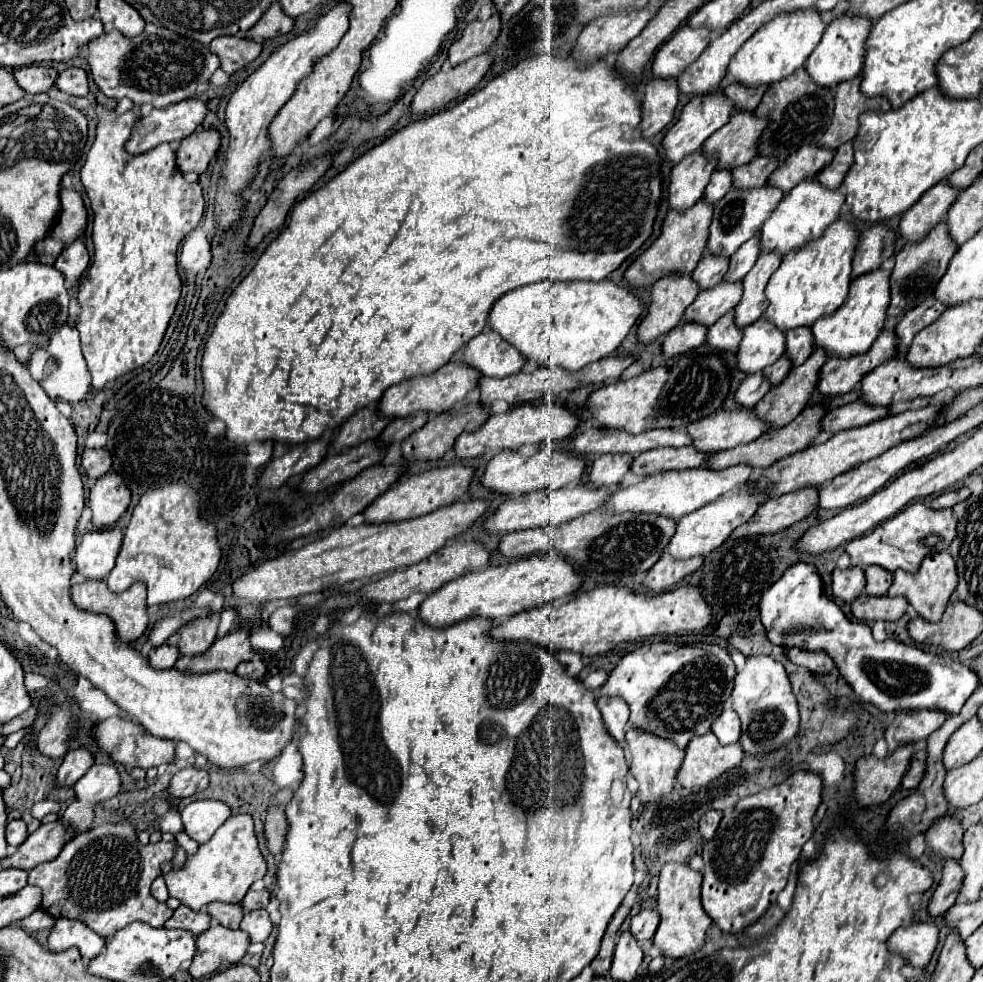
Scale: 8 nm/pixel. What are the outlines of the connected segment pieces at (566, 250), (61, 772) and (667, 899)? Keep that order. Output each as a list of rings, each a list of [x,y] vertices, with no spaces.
[[[544,54],[540,58],[532,58],[532,60],[524,60],[520,64],[516,64],[514,68],[506,70],[504,74],[496,76],[494,80],[490,80],[482,90],[478,90],[476,94],[470,94],[464,102],[448,108],[446,112],[440,112],[440,114],[434,114],[430,118],[424,118],[424,120],[418,120],[418,122],[412,122],[408,124],[406,128],[402,128],[400,132],[396,132],[394,136],[390,136],[388,140],[384,140],[382,144],[374,146],[372,150],[368,150],[366,154],[362,154],[358,160],[354,160],[346,170],[342,170],[336,178],[332,178],[328,184],[324,184],[320,190],[316,190],[314,194],[306,196],[304,200],[300,200],[292,214],[290,214],[290,222],[288,226],[268,244],[268,248],[264,250],[264,254],[260,256],[260,260],[256,262],[256,266],[248,272],[248,276],[236,286],[236,290],[230,294],[230,298],[226,300],[226,306],[220,314],[220,318],[216,320],[214,324],[214,330],[212,334],[208,336],[206,340],[206,346],[204,346],[204,354],[202,354],[202,382],[204,382],[204,392],[202,392],[202,406],[214,416],[214,418],[220,418],[224,424],[226,424],[226,438],[230,438],[230,442],[238,448],[246,448],[248,444],[252,442],[280,442],[280,444],[288,444],[288,446],[296,446],[296,444],[304,444],[304,442],[310,442],[310,440],[318,440],[326,430],[332,430],[332,428],[338,428],[340,424],[344,424],[356,410],[364,408],[364,406],[370,406],[372,402],[376,404],[384,390],[394,386],[394,384],[400,384],[404,380],[410,380],[410,378],[416,378],[416,376],[426,376],[426,374],[432,374],[434,370],[438,370],[440,366],[444,366],[452,354],[456,350],[460,350],[470,338],[474,338],[476,334],[482,332],[482,328],[486,326],[486,318],[488,318],[488,312],[492,308],[492,304],[502,296],[506,294],[508,290],[514,290],[514,288],[520,288],[524,284],[532,284],[532,282],[540,282],[540,280],[592,280],[592,282],[600,282],[602,278],[606,278],[612,270],[616,270],[630,254],[634,254],[646,240],[648,236],[652,234],[652,224],[654,224],[654,218],[656,218],[656,210],[658,210],[658,202],[660,202],[660,184],[662,184],[662,178],[660,178],[660,158],[658,158],[658,150],[640,136],[640,104],[636,100],[636,94],[634,94],[634,88],[630,84],[626,84],[616,72],[612,66],[608,66],[608,62],[600,60],[596,64],[578,64],[574,62],[572,58],[556,58],[552,54]]]
[[[84,748],[70,750],[66,754],[62,766],[58,768],[54,786],[56,788],[70,788],[70,786],[74,786],[88,772],[88,768],[92,764],[94,764],[94,758],[92,758],[92,754],[88,750],[84,750]]]
[[[666,864],[660,872],[658,882],[658,914],[660,926],[652,938],[664,958],[686,958],[702,950],[706,940],[706,930],[710,928],[712,920],[702,908],[700,902],[700,888],[702,888],[702,874],[694,872],[688,864]]]

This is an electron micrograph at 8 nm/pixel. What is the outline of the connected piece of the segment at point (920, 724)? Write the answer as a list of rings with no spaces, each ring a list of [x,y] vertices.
[[[904,710],[900,712],[894,722],[886,728],[886,742],[888,752],[892,754],[896,748],[904,744],[916,744],[926,740],[932,732],[936,732],[946,720],[946,714],[940,710]]]

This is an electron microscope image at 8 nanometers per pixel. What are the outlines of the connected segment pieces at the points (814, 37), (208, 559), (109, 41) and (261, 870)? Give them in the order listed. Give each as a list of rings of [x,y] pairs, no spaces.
[[[782,14],[776,22],[768,22],[764,30],[758,30],[730,60],[726,76],[734,76],[734,80],[746,88],[774,84],[794,70],[798,70],[812,50],[818,46],[826,24],[820,14]]]
[[[166,484],[148,490],[148,494],[144,494],[136,504],[132,518],[124,530],[124,540],[120,554],[116,558],[116,566],[108,574],[108,588],[112,592],[124,592],[134,582],[144,582],[148,588],[148,598],[146,598],[148,606],[184,600],[212,578],[212,574],[218,568],[218,562],[220,562],[220,546],[216,540],[216,530],[212,524],[204,522],[198,516],[198,498],[194,490],[186,484]]]
[[[146,24],[140,36],[124,36],[118,30],[88,44],[88,64],[98,88],[110,98],[128,96],[134,104],[152,104],[164,108],[180,100],[192,98],[204,82],[210,82],[212,74],[220,68],[220,58],[212,54],[200,42],[178,36],[176,32]]]
[[[250,814],[230,816],[214,836],[200,846],[198,854],[186,860],[186,866],[178,872],[170,870],[164,878],[170,896],[178,898],[184,906],[192,910],[202,910],[210,902],[230,902],[236,904],[244,898],[254,880],[264,878],[266,862],[258,850],[258,840],[254,832],[254,818]]]

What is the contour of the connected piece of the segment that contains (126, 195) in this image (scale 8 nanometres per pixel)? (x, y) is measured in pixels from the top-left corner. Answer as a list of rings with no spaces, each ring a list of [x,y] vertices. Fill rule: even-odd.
[[[74,98],[73,103],[80,111],[94,106],[98,114],[98,134],[80,170],[80,178],[94,212],[92,240],[96,252],[94,262],[80,282],[78,302],[82,312],[78,318],[78,330],[82,354],[92,376],[92,388],[102,390],[108,382],[146,364],[156,354],[180,298],[182,282],[176,270],[176,250],[182,238],[190,234],[202,220],[204,196],[198,182],[190,184],[184,180],[176,166],[176,152],[170,148],[170,144],[160,144],[144,154],[126,152],[124,144],[128,142],[134,124],[142,118],[138,110],[130,108],[120,114],[116,108],[106,108],[86,98]]]

